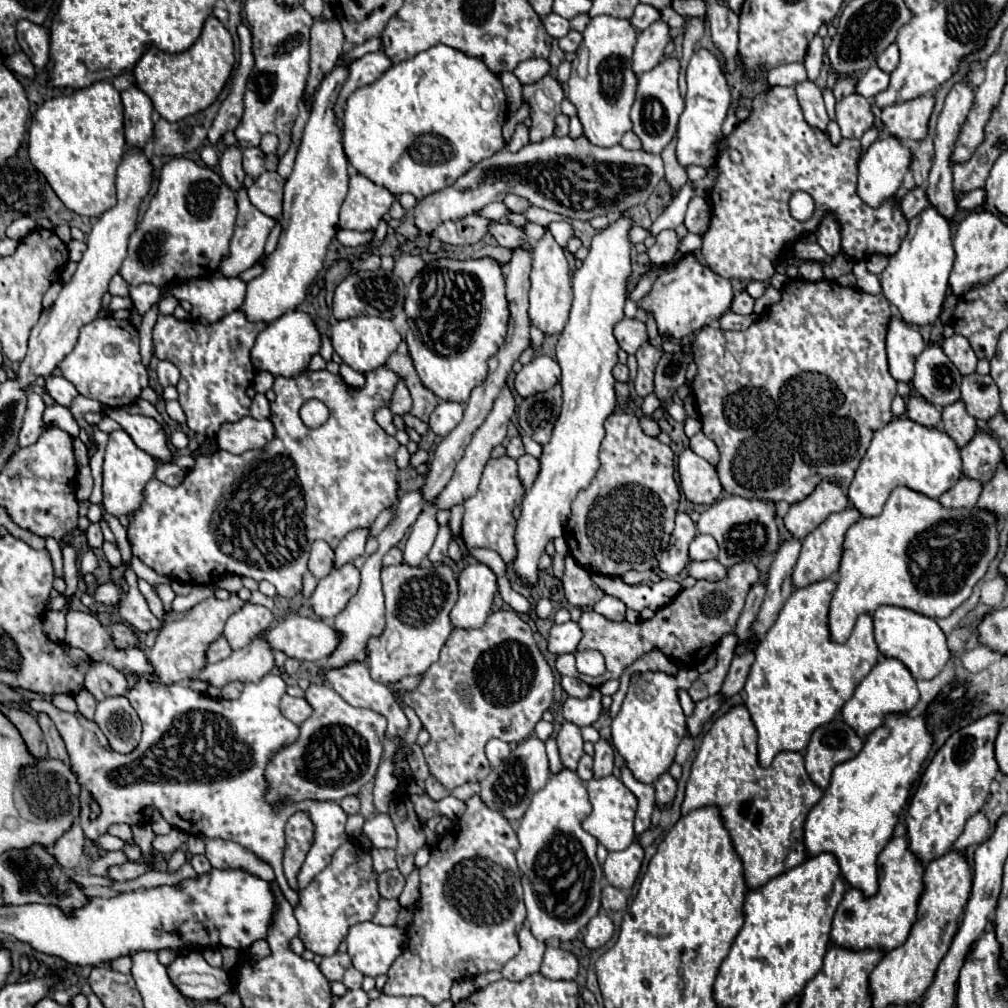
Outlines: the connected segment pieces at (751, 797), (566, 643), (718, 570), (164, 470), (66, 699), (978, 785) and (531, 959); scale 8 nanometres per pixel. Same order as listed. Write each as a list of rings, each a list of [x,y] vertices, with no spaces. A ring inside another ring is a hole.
[[[745,704],[733,706],[727,714],[715,720],[711,730],[701,742],[701,748],[693,760],[691,776],[687,780],[687,790],[685,790],[685,800],[683,800],[683,814],[703,808],[709,804],[717,804],[721,808],[721,816],[725,822],[725,828],[731,834],[735,852],[743,860],[745,866],[745,882],[751,888],[763,886],[769,878],[799,866],[807,858],[805,850],[805,836],[803,836],[803,826],[809,810],[821,800],[823,790],[809,778],[805,764],[803,764],[803,752],[781,752],[775,756],[773,764],[769,768],[763,768],[757,760],[757,730],[751,720],[749,710]]]
[[[569,620],[565,624],[555,624],[549,632],[549,652],[557,656],[575,652],[579,640],[581,640],[581,628],[577,622]]]
[[[705,560],[705,562],[689,562],[687,574],[693,576],[695,580],[709,580],[709,582],[719,582],[725,578],[725,568],[717,560]]]
[[[169,462],[169,464],[161,464],[157,468],[155,478],[161,480],[161,482],[165,482],[165,484],[169,484],[169,486],[179,486],[183,482],[183,478],[185,478],[185,472],[177,464]]]
[[[55,694],[51,702],[53,702],[59,710],[65,710],[65,712],[71,712],[71,714],[77,712],[77,702],[75,702],[75,698],[69,696],[69,694]]]
[[[989,714],[989,718],[979,718],[977,722],[961,728],[937,750],[925,774],[921,776],[921,784],[911,798],[905,822],[909,848],[923,864],[949,852],[953,842],[963,832],[965,822],[985,804],[989,786],[999,772],[993,750],[999,726],[1001,714]]]
[[[523,926],[519,930],[519,944],[521,944],[521,952],[515,958],[511,958],[501,970],[503,978],[507,978],[507,980],[523,980],[529,974],[539,972],[539,968],[541,968],[541,958],[545,954],[547,944],[533,938],[533,934],[529,932],[527,926]]]

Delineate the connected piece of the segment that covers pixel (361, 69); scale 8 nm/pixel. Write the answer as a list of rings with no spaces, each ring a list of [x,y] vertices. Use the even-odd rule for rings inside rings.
[[[381,50],[373,52],[373,54],[365,54],[363,58],[353,60],[351,66],[349,66],[349,78],[347,78],[347,82],[345,82],[345,86],[343,86],[341,94],[339,94],[339,100],[335,104],[335,112],[343,114],[343,104],[349,98],[349,94],[355,88],[361,88],[361,86],[367,86],[367,84],[375,82],[389,66],[391,66],[389,56],[381,54]]]

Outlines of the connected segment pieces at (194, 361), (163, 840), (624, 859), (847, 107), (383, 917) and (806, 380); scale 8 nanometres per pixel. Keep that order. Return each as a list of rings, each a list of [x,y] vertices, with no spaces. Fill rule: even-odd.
[[[235,310],[213,324],[193,320],[181,322],[173,316],[159,316],[153,328],[155,356],[173,362],[179,368],[179,404],[185,412],[186,424],[193,432],[213,438],[225,422],[239,422],[249,416],[251,398],[245,392],[255,378],[249,352],[265,326],[265,322],[251,322],[241,310]]]
[[[173,828],[173,830],[171,830],[169,834],[165,834],[165,836],[155,836],[153,848],[159,850],[159,852],[163,852],[163,854],[171,854],[171,852],[175,852],[177,848],[181,848],[181,846],[187,842],[187,838],[189,838],[189,836],[185,836],[183,830]]]
[[[633,842],[629,848],[621,852],[609,852],[603,864],[607,882],[621,890],[633,888],[637,874],[641,870],[641,862],[643,862],[643,846],[639,842]]]
[[[851,94],[837,102],[837,124],[845,138],[861,138],[865,130],[869,130],[875,122],[871,112],[871,104],[861,94]]]
[[[381,900],[379,902],[379,910],[373,918],[375,924],[383,924],[383,926],[393,926],[395,924],[395,918],[399,914],[399,902],[397,900]]]
[[[793,278],[789,284],[785,284],[781,288],[781,300],[773,306],[769,306],[769,310],[757,320],[753,322],[753,326],[749,326],[743,332],[723,332],[719,328],[707,326],[703,328],[697,338],[693,340],[691,348],[695,354],[695,364],[697,364],[697,376],[691,384],[693,388],[693,396],[697,400],[697,410],[699,410],[699,420],[703,424],[703,434],[707,438],[711,438],[719,452],[721,452],[721,460],[717,464],[717,472],[719,472],[719,480],[721,486],[727,494],[735,494],[741,498],[749,498],[749,500],[763,500],[763,502],[801,502],[803,498],[807,498],[815,486],[821,480],[829,480],[839,484],[841,488],[847,488],[855,476],[855,470],[861,462],[859,454],[863,456],[873,432],[881,426],[885,426],[893,414],[891,414],[891,400],[897,392],[897,382],[895,378],[889,374],[887,368],[887,354],[885,354],[885,332],[887,332],[887,322],[891,318],[891,308],[889,302],[883,294],[867,294],[859,288],[845,288],[839,286],[835,280],[833,284],[829,280],[819,280],[819,282],[807,282],[807,280],[799,280]]]

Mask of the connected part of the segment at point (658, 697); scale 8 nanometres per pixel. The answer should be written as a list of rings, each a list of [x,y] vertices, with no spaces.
[[[683,668],[677,674],[657,670],[631,676],[623,706],[613,718],[611,736],[613,746],[625,758],[627,766],[639,782],[653,784],[673,764],[677,744],[687,734],[685,714],[679,704],[679,692],[687,690],[697,676],[699,672],[695,668]]]

